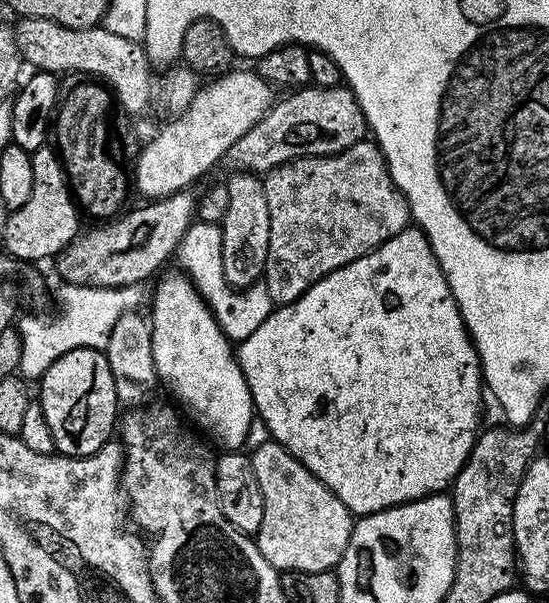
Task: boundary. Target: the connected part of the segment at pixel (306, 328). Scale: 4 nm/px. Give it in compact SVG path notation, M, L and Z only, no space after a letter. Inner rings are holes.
M417 228L401 230L380 248L360 256L360 260L352 260L352 264L344 264L344 268L328 272L328 276L312 284L296 301L278 306L268 320L264 320L264 324L252 332L252 336L237 343L236 357L246 377L250 395L254 397L257 417L264 420L271 439L279 442L297 462L308 468L308 472L316 475L354 516L375 514L389 506L401 506L404 502L415 502L418 498L443 493L462 471L480 430L478 409L482 406L484 395L482 363L478 360L474 341L466 331L462 313L458 311L448 280L432 252L430 242Z

